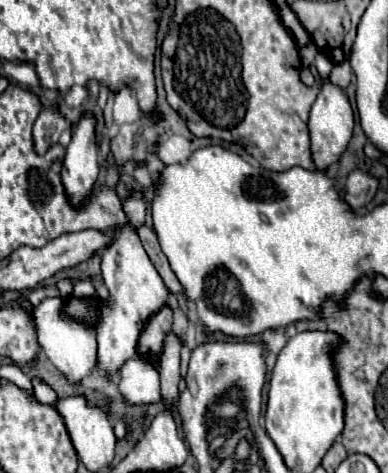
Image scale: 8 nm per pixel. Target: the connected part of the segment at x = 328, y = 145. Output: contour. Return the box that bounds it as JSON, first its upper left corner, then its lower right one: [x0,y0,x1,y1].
[309,82,353,170]

